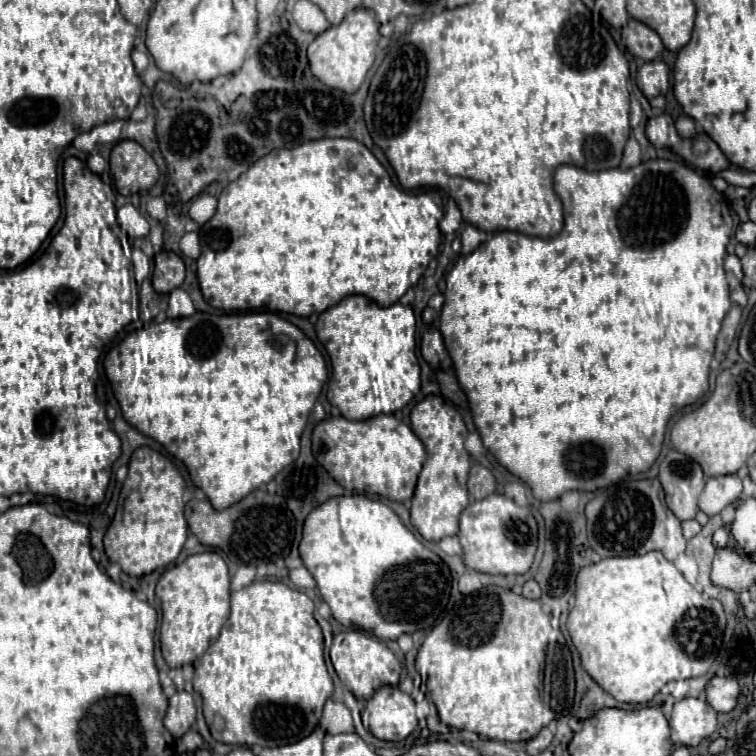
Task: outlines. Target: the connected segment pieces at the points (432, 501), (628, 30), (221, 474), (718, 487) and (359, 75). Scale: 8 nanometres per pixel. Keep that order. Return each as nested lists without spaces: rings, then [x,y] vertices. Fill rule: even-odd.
[[[428,395],[426,399],[422,399],[412,409],[410,421],[414,433],[426,449],[426,463],[420,471],[418,485],[412,497],[410,523],[426,541],[440,541],[458,533],[460,511],[468,505],[468,491],[464,487],[470,469],[470,455],[464,449],[468,431],[460,413],[450,407],[444,397],[438,395]]]
[[[630,19],[628,25],[622,29],[622,39],[626,49],[634,57],[640,57],[644,61],[654,61],[664,49],[658,33],[636,19]]]
[[[194,313],[192,317],[182,317],[182,319],[166,319],[162,323],[150,323],[148,327],[128,335],[118,349],[114,347],[106,359],[104,359],[104,369],[112,385],[112,367],[114,367],[114,395],[120,403],[124,419],[134,425],[140,433],[156,439],[166,447],[168,453],[172,453],[176,459],[180,459],[188,471],[196,487],[200,487],[214,509],[226,509],[228,505],[234,505],[242,497],[246,497],[250,491],[258,489],[260,485],[268,483],[276,473],[280,473],[286,465],[294,463],[298,459],[300,451],[300,435],[306,427],[308,415],[320,395],[320,389],[324,381],[328,379],[328,371],[322,353],[316,349],[316,345],[300,333],[300,329],[286,319],[278,317],[276,313],[226,313],[226,315],[210,315],[210,313]]]
[[[720,475],[706,481],[706,487],[700,495],[698,507],[706,515],[718,515],[726,505],[732,505],[740,499],[742,481],[738,475]]]
[[[354,9],[346,13],[340,25],[334,25],[320,33],[308,47],[308,59],[312,73],[328,87],[340,89],[344,93],[356,93],[374,65],[376,45],[380,41],[378,23],[374,21],[374,13],[370,9]]]

